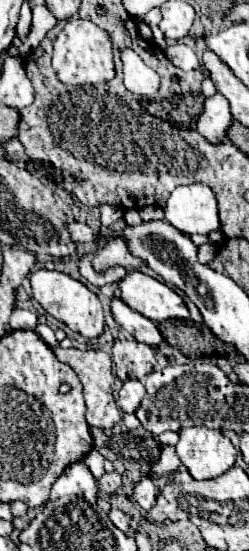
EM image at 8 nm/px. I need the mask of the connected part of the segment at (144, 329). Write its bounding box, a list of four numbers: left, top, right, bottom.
[111,298,165,348]

